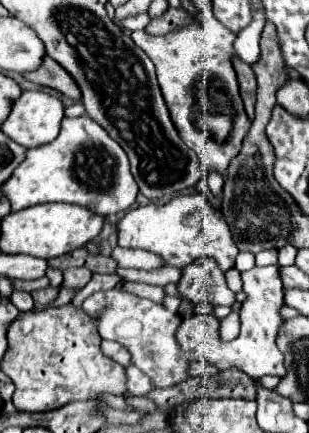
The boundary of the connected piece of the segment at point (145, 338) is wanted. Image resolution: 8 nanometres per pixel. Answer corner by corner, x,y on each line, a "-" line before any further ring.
113,288
107,292
95,292
85,298
83,312
97,318
95,326
103,340
115,340
131,352
131,364
149,376
153,388
169,388
189,378
189,360
183,356
175,338
181,316
169,312
163,304
155,304
147,298

